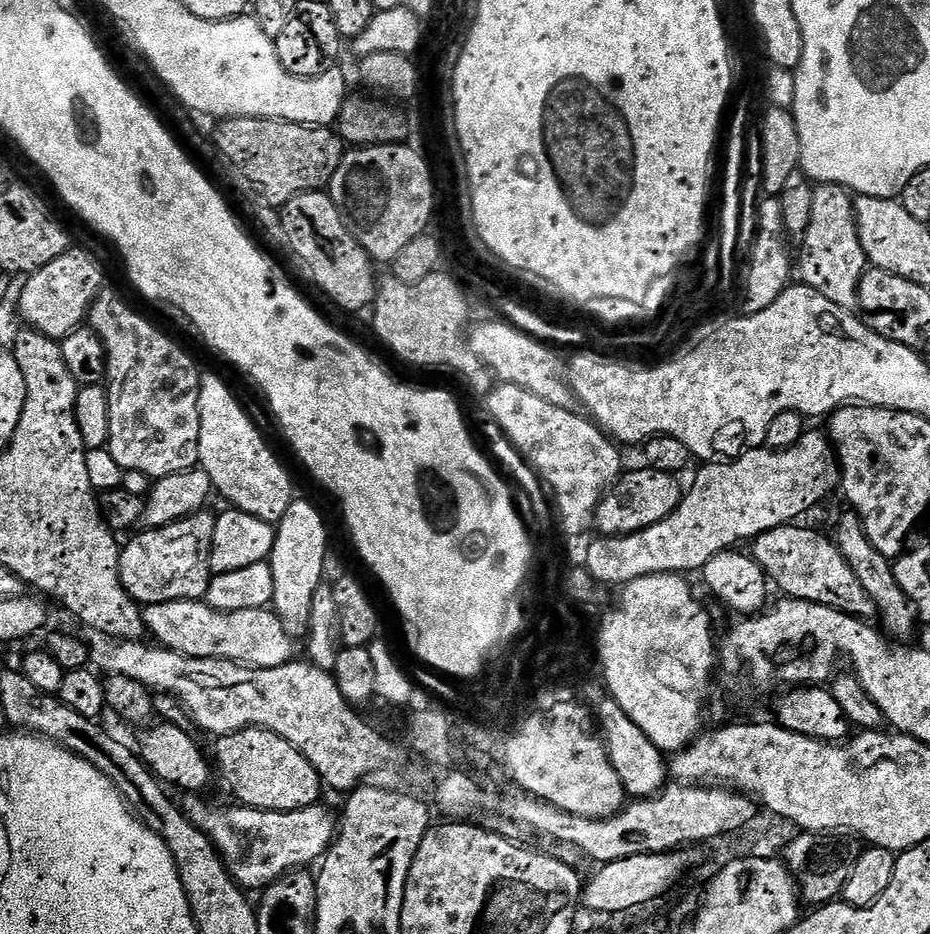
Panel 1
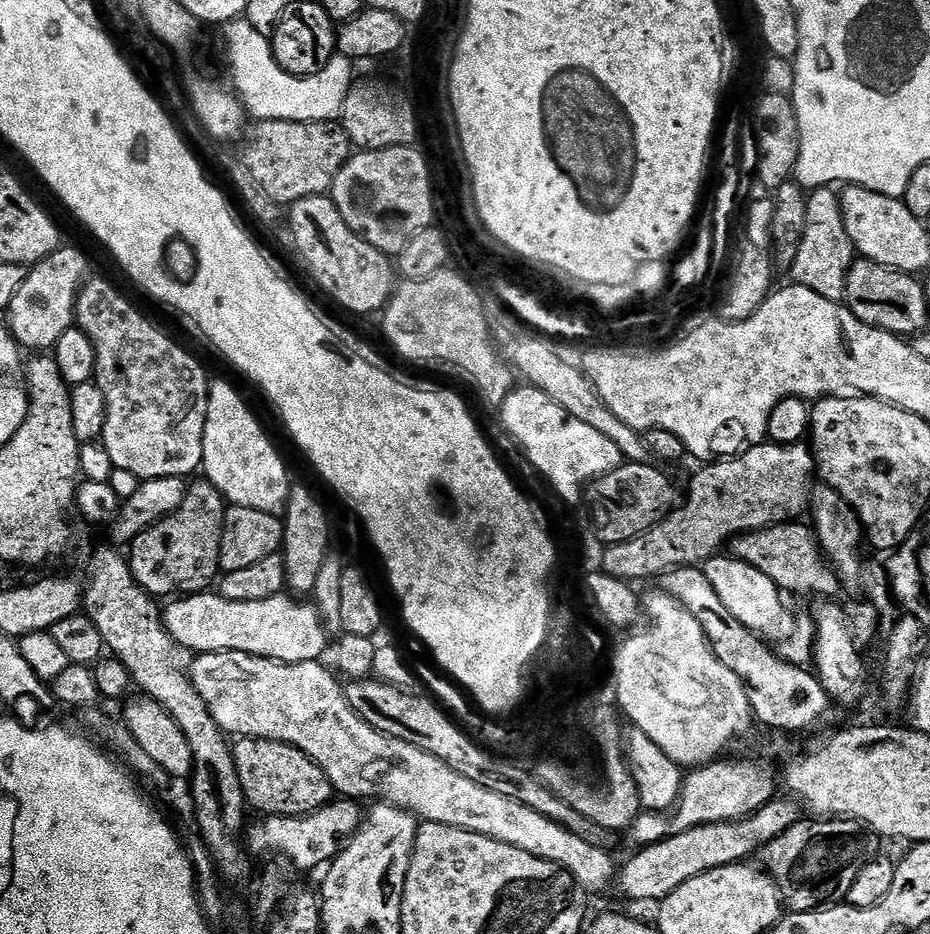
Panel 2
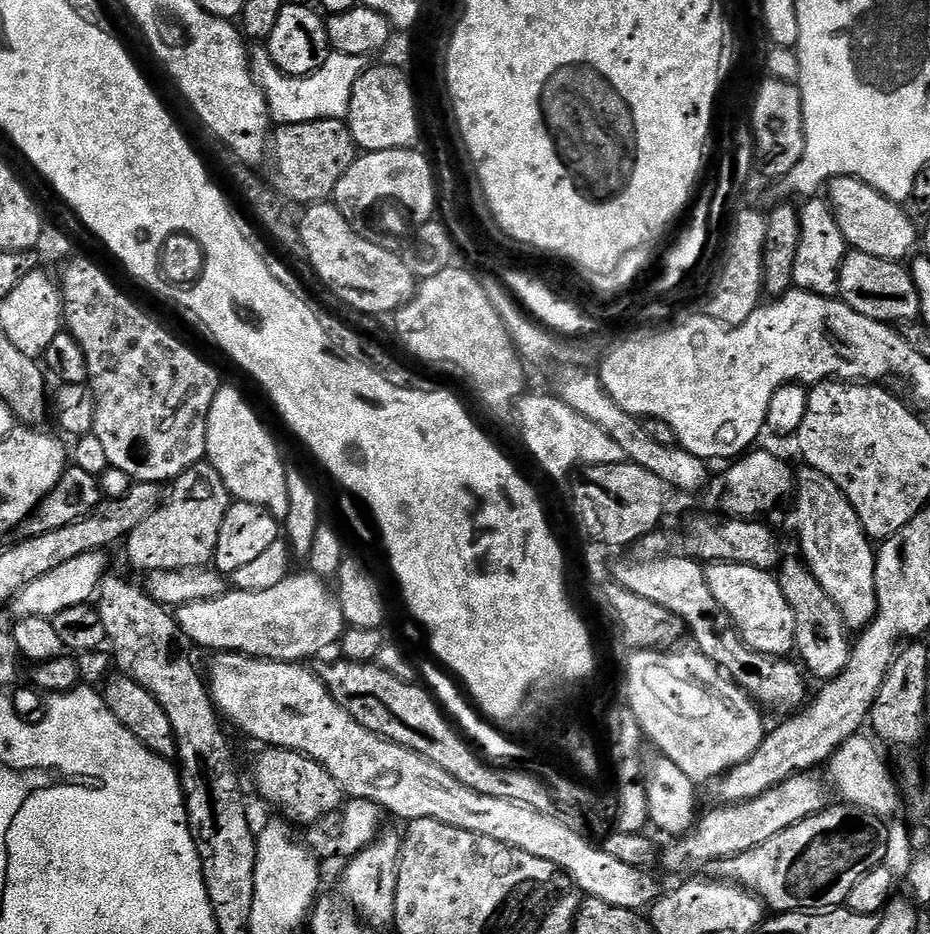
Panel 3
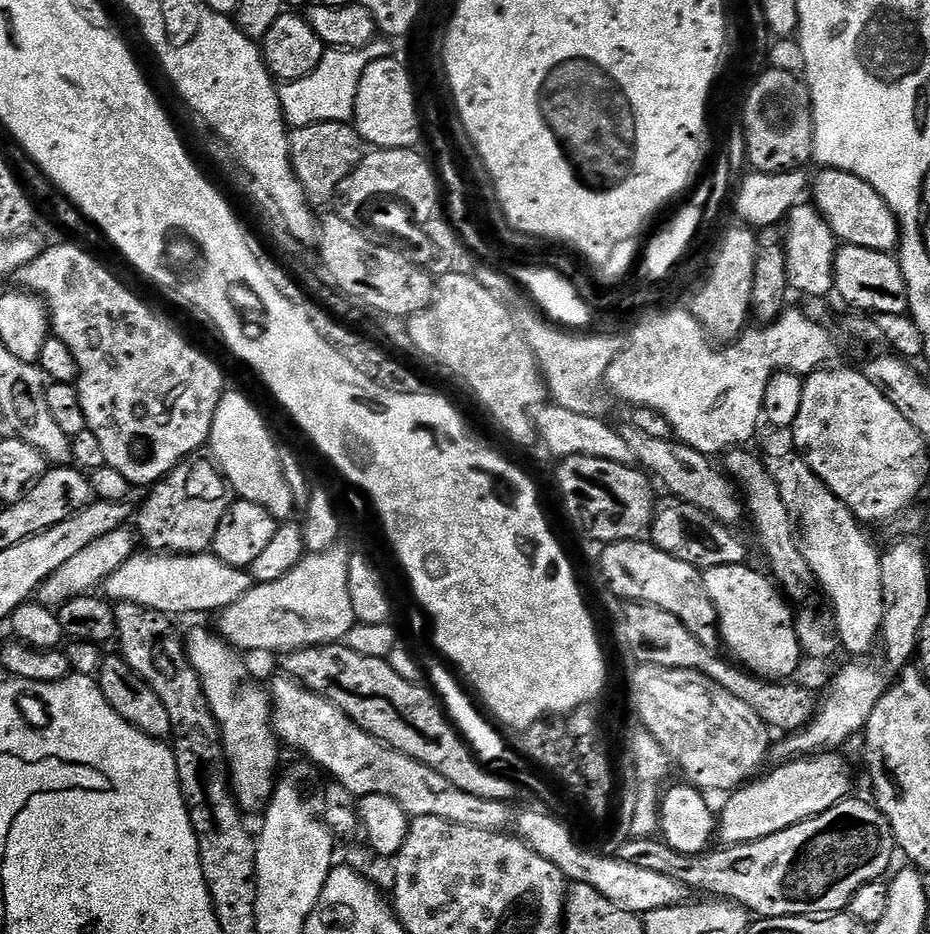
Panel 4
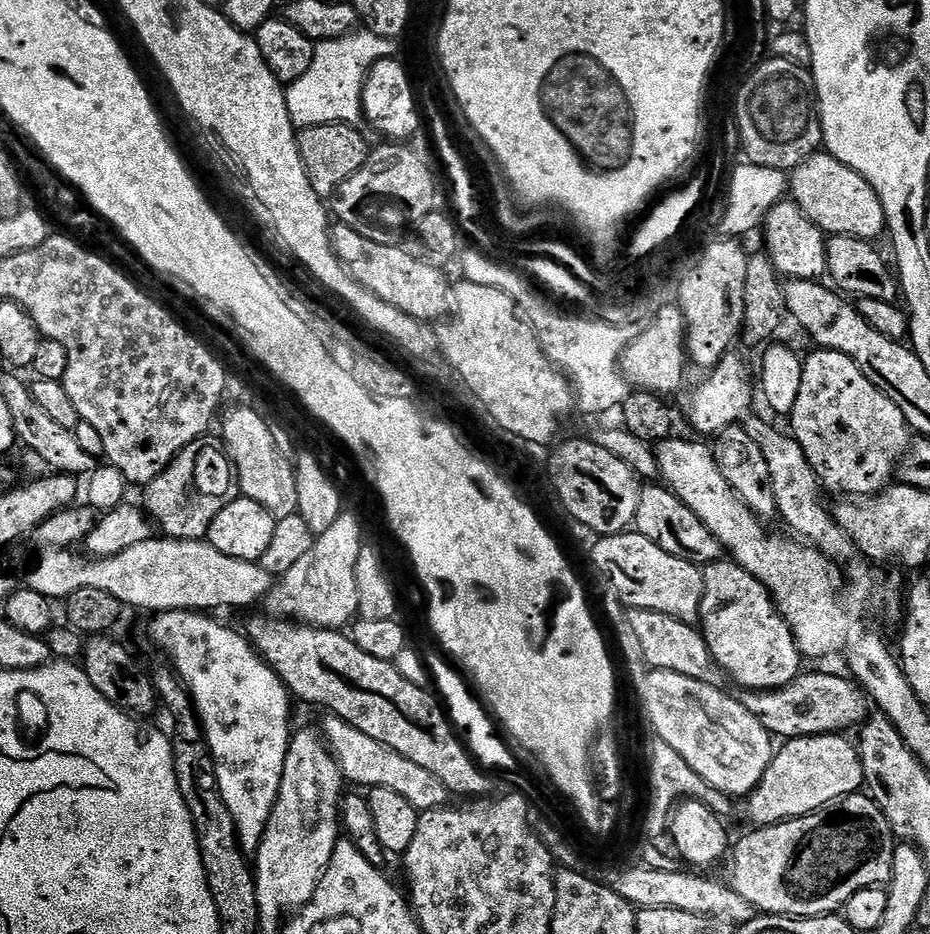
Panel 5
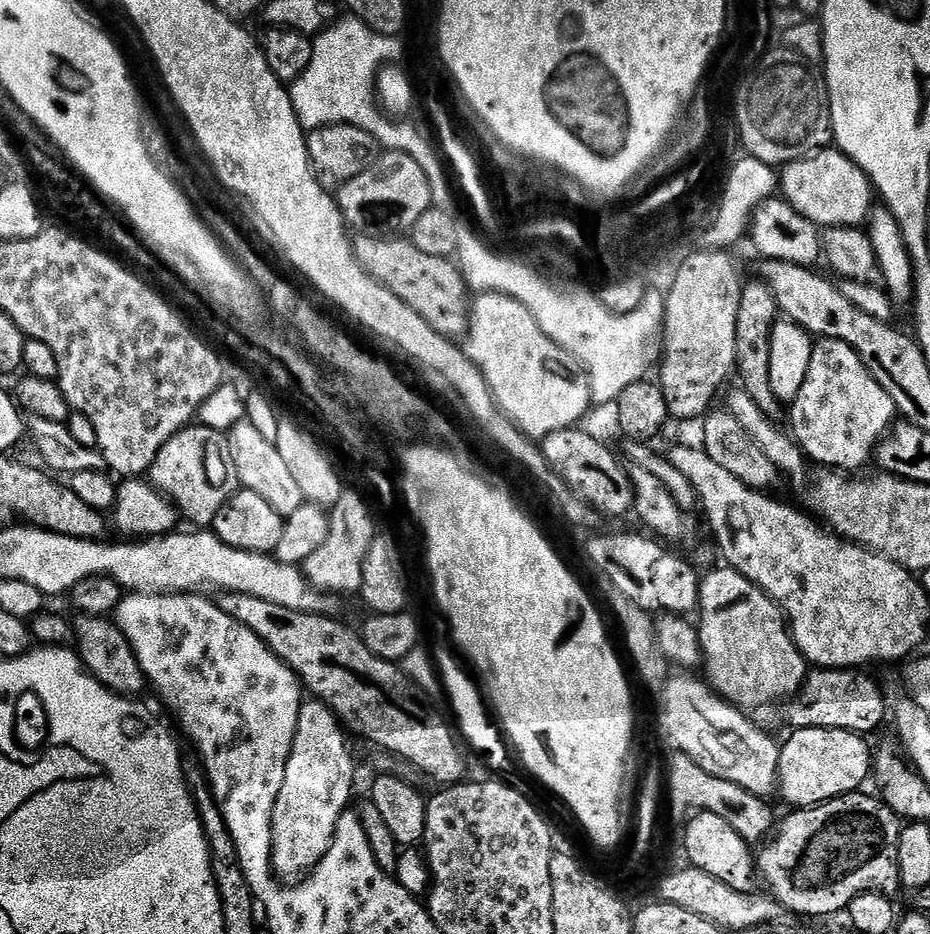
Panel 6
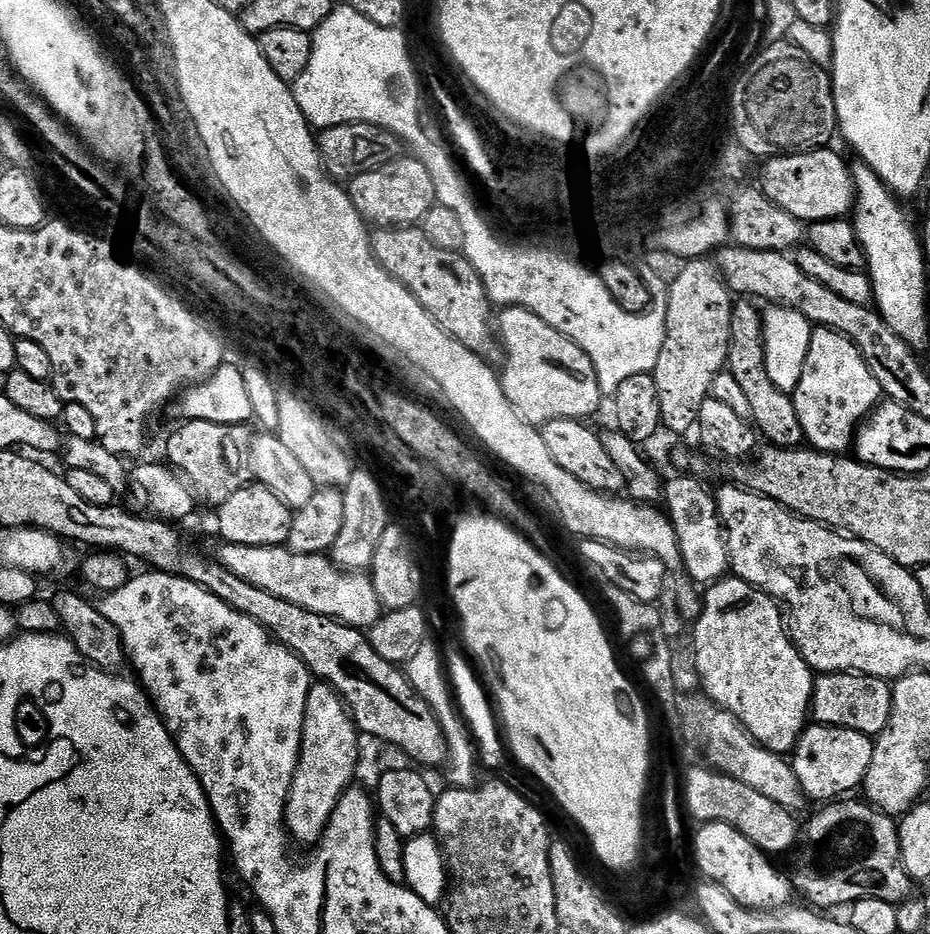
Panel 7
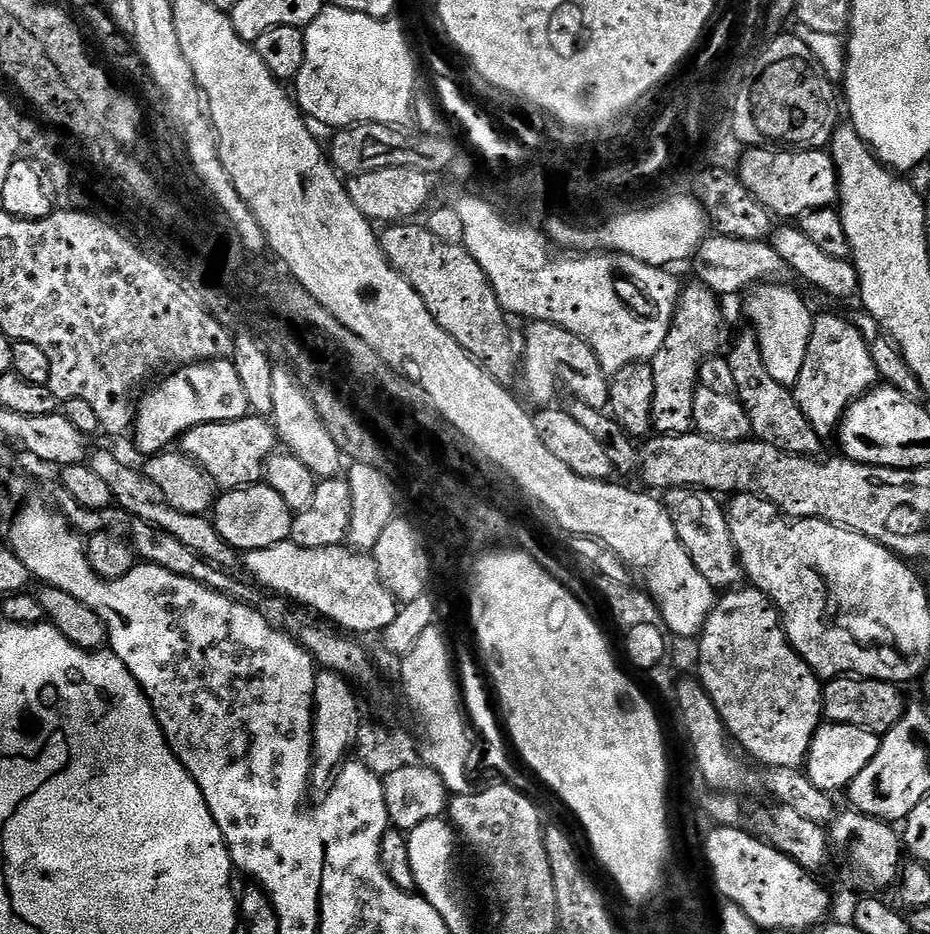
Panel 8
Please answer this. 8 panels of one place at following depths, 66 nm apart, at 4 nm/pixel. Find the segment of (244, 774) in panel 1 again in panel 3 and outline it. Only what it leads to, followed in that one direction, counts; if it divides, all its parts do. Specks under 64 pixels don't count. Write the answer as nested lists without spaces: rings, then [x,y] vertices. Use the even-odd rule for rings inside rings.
[[[271,746],[261,747],[259,751],[252,764],[252,784],[266,803],[273,804],[280,811],[277,813],[281,817],[296,826],[315,826],[339,813],[346,794],[338,782],[330,778],[330,770],[300,752],[288,752],[285,748]]]

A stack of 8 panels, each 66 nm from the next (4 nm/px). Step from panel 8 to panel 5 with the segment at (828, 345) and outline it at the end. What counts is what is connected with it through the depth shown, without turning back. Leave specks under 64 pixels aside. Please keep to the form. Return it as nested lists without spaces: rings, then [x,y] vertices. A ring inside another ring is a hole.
[[[812,350],[809,356],[805,355],[803,357],[803,361],[802,387],[798,389],[798,399],[794,401],[794,410],[790,417],[790,423],[792,423],[791,435],[798,442],[798,446],[802,446],[802,454],[806,454],[810,466],[818,474],[821,485],[825,489],[833,488],[836,492],[845,492],[848,495],[845,497],[848,498],[871,498],[880,495],[885,488],[893,483],[898,472],[900,458],[904,455],[910,443],[910,429],[902,410],[898,410],[898,406],[894,406],[894,402],[890,402],[890,398],[886,398],[886,394],[882,394],[878,390],[878,386],[874,386],[874,382],[870,382],[870,378],[866,378],[866,374],[862,374],[862,370],[858,370],[856,363],[846,354],[827,350]]]

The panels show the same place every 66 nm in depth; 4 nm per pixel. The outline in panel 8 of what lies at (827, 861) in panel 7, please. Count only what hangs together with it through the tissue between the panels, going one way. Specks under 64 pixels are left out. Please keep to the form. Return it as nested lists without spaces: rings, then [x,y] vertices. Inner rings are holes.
[[[847,810],[848,812],[839,813],[829,825],[828,835],[831,845],[836,847],[848,856],[848,868],[846,870],[846,878],[850,885],[862,890],[866,894],[878,894],[880,890],[886,889],[888,886],[895,885],[899,879],[899,871],[902,867],[902,842],[899,833],[891,829],[893,828],[887,821],[874,819],[872,816],[863,815],[855,810]]]

